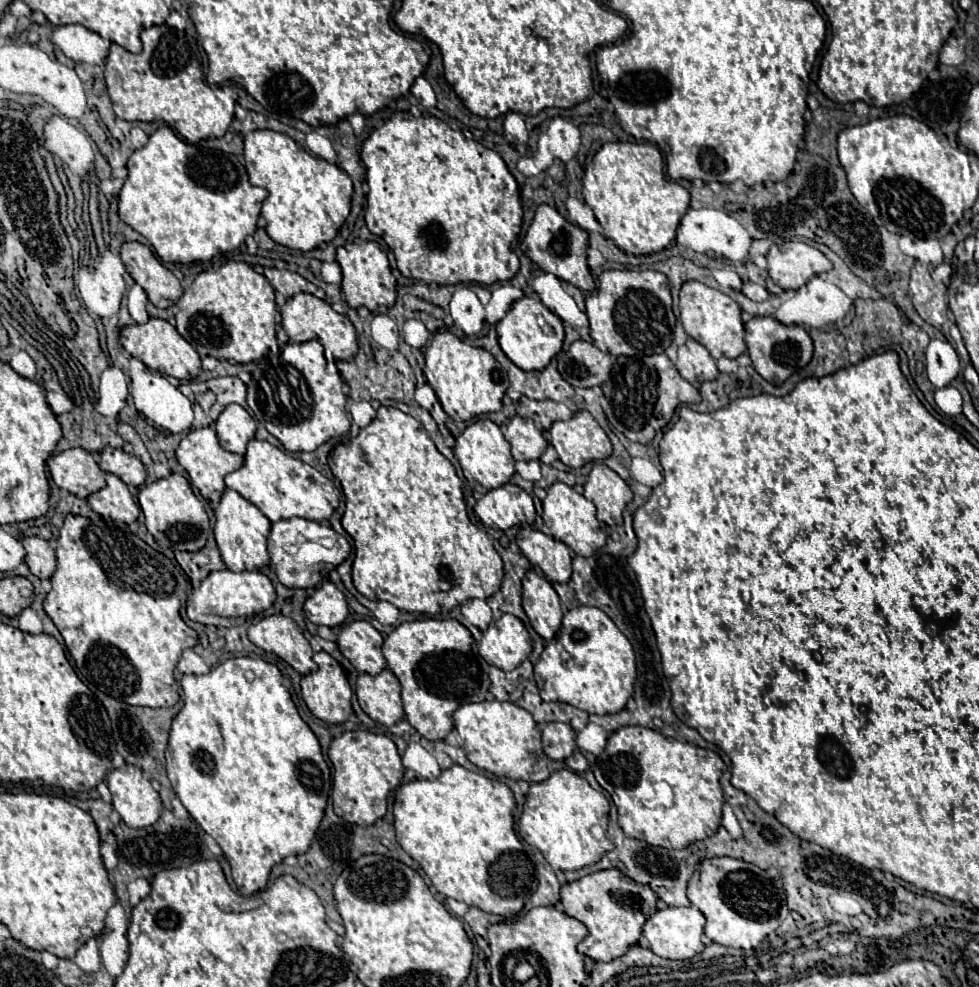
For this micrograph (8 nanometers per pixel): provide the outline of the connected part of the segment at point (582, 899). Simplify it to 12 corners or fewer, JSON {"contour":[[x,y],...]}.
{"contour":[[616,868],[564,884],[588,928],[578,952],[610,962],[638,942],[656,894]]}

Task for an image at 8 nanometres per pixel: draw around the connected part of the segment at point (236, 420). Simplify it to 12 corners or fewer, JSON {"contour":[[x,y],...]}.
{"contour":[[240,404],[216,420],[218,440],[244,454],[256,422]]}

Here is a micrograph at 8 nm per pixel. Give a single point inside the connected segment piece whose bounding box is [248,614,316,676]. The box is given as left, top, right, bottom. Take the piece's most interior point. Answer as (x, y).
(277, 634)

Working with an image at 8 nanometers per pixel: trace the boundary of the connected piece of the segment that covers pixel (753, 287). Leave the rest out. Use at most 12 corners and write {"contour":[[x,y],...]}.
{"contour":[[744,282],[742,294],[756,302],[770,298],[764,286]]}

